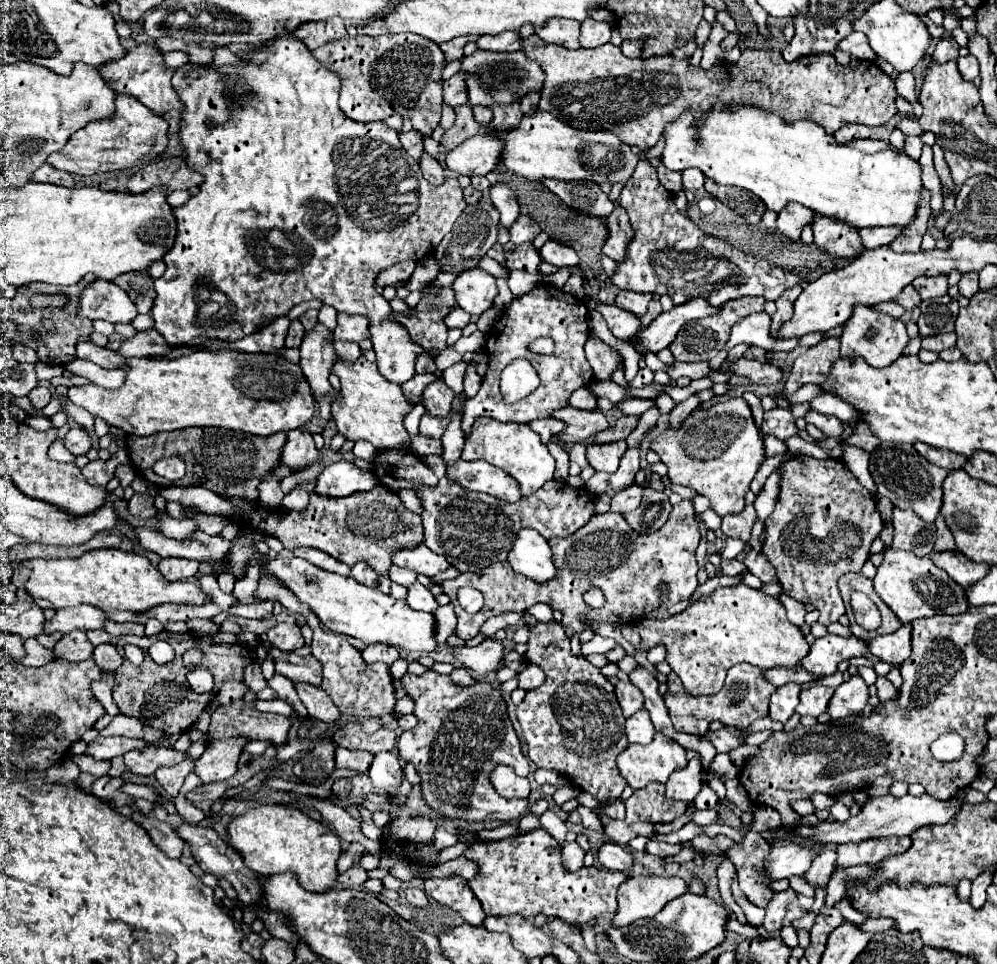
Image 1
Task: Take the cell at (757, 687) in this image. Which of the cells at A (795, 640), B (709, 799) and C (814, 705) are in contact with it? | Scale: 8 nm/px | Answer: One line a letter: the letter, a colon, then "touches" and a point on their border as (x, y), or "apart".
A: touches (723, 681)
B: apart
C: apart

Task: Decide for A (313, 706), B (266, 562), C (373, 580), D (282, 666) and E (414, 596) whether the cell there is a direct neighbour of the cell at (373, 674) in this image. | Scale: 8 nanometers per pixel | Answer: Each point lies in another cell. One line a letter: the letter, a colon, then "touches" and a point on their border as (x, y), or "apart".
A: touches (332, 701)
B: touches (294, 596)
C: apart
D: touches (321, 667)
E: apart

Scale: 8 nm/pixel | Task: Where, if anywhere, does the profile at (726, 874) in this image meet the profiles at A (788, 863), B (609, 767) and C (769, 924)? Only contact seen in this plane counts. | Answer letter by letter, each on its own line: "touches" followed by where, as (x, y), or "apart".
A: apart
B: apart
C: apart

